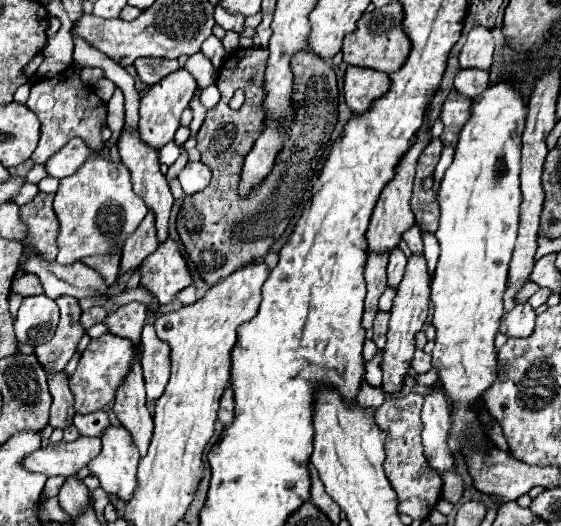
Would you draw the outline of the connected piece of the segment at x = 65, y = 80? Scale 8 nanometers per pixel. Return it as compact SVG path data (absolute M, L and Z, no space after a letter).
M73 62L59 76L37 80L31 86L31 96L27 100L27 108L41 122L41 140L31 156L35 164L45 164L45 160L49 156L53 156L53 152L61 150L75 136L83 138L89 148L97 148L99 152L105 148L105 142L101 140L101 128L105 126L107 104L95 94L93 88L89 88L81 82L81 66L79 64Z

